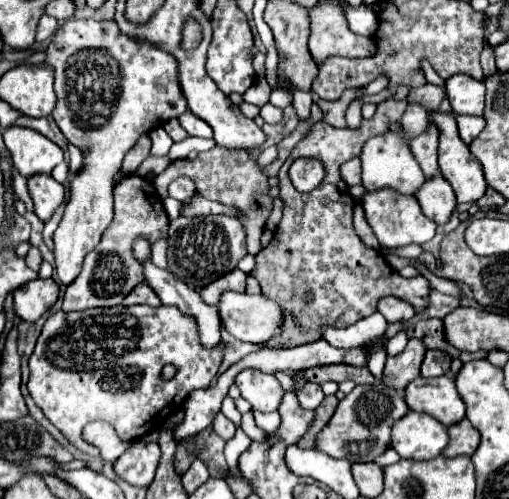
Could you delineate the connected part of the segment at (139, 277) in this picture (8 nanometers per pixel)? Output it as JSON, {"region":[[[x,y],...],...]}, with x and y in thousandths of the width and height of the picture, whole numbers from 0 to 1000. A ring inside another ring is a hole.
{"region":[[[244,353],[224,373],[224,441],[200,469],[196,489],[165,517],[165,537],[157,553],[130,577],[126,625],[232,613],[275,565],[283,565],[283,525],[267,521],[259,509],[263,481],[287,477],[299,489],[330,473],[334,441],[318,413],[318,397],[306,389],[303,369],[279,353]]]}

